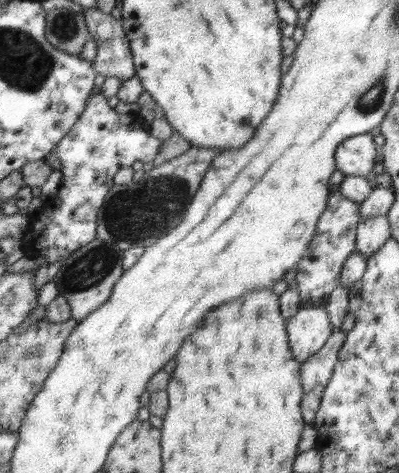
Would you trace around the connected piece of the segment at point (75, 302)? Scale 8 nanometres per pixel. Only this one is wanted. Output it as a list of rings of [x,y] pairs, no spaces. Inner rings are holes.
[[[96,238],[65,259],[61,269],[56,272],[54,282],[57,285],[58,294],[69,301],[71,319],[82,321],[90,316],[93,310],[107,302],[115,283],[125,272],[121,262],[123,256],[124,251],[115,243]]]

